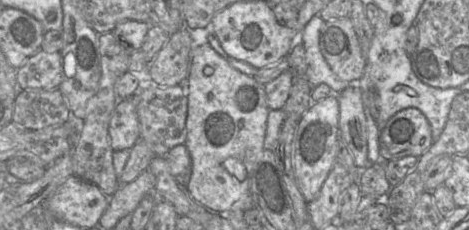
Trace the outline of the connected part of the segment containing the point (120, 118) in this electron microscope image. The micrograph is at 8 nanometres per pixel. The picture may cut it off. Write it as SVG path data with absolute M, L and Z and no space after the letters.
M135 98L117 100L109 123L109 141L113 151L132 149L140 139Z

